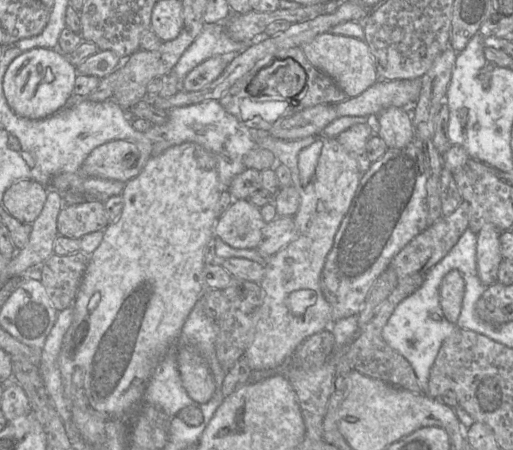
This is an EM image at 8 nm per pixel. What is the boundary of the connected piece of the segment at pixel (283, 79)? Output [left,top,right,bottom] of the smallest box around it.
[247,58,307,97]

